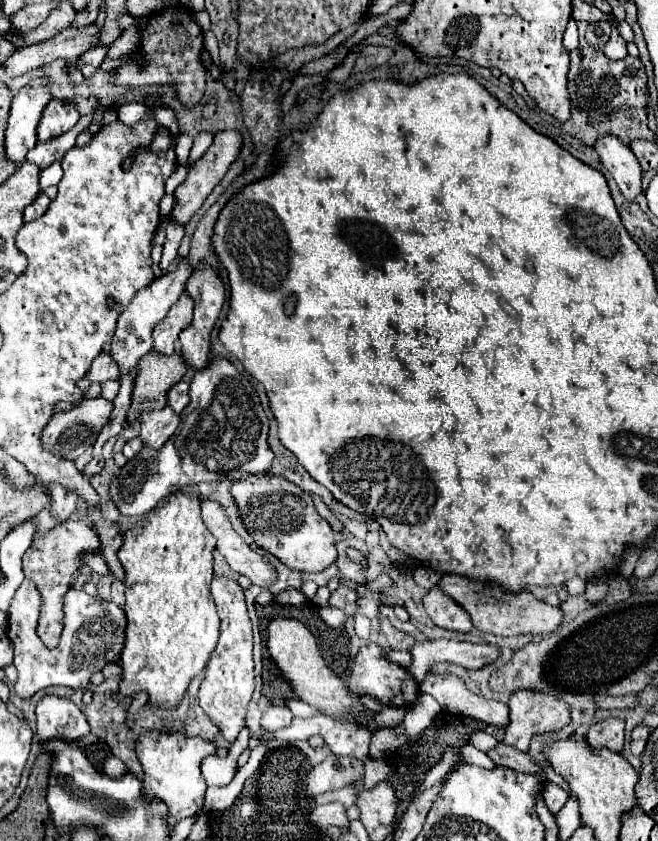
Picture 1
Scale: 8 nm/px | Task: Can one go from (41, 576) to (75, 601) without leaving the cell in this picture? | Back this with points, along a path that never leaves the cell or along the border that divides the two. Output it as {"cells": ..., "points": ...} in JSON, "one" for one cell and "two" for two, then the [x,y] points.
{"cells":"two","points":[[25,579],[31,580],[40,593],[41,606],[37,633],[40,640],[51,649],[59,644],[63,632],[64,598],[73,588]]}

